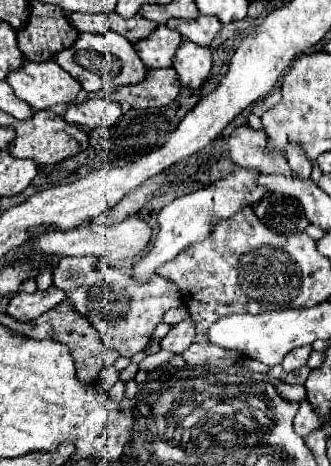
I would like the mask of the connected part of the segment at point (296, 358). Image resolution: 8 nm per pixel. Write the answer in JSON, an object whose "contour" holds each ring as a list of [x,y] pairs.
{"contour":[[[310,345],[300,347],[300,349],[292,349],[292,353],[288,353],[288,355],[284,357],[284,361],[282,361],[282,369],[284,369],[286,373],[300,369],[300,367],[306,363],[306,359],[308,359],[310,353],[312,353],[312,347],[310,347]]]}

